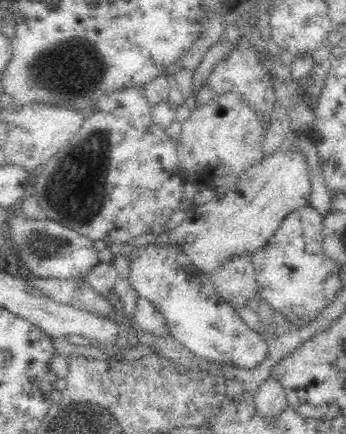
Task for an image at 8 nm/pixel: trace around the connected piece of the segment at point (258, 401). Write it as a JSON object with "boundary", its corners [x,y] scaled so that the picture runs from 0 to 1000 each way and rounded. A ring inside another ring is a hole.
{"boundary":[[[769,869],[737,903],[734,929],[760,961],[786,961],[832,940],[827,901],[798,869]]]}

